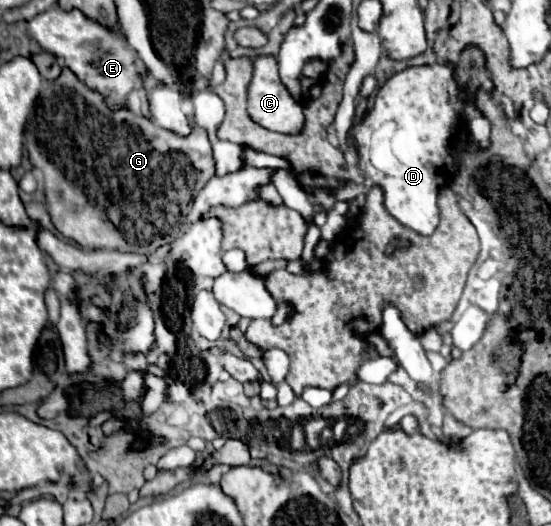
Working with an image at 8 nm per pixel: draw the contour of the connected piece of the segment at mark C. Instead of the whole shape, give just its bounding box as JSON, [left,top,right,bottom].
[248,56,304,134]

